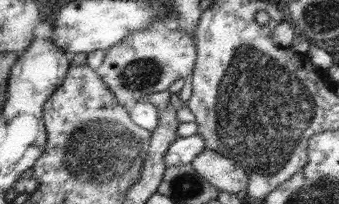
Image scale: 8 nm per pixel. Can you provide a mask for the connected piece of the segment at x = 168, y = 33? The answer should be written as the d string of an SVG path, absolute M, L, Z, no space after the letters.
M161 19L143 31L130 33L121 43L106 51L103 63L97 70L117 103L130 107L134 103L149 103L147 95L167 91L177 80L191 75L197 59L196 39L183 29L169 30Z

